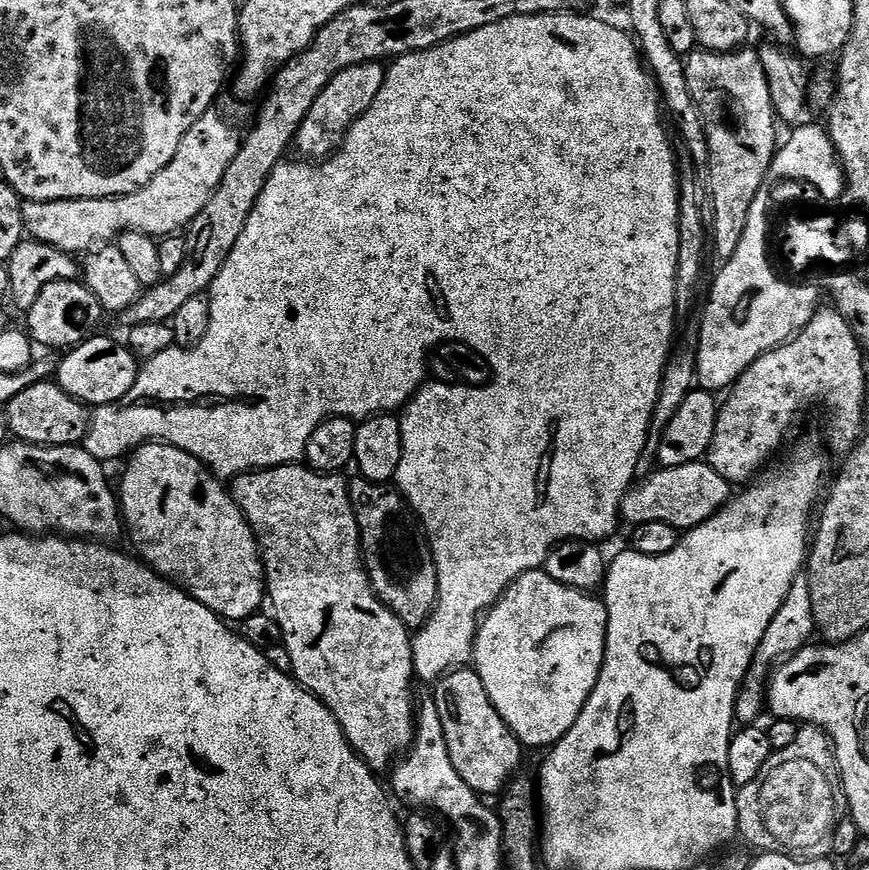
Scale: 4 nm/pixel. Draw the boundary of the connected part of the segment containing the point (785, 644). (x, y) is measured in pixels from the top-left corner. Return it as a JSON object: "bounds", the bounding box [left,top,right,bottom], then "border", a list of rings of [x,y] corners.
{"bounds":[736,578,815,726],"border":[[[799,578],[790,586],[790,594],[786,594],[786,602],[782,602],[778,614],[774,614],[774,622],[770,622],[770,626],[766,626],[766,634],[756,651],[756,659],[752,662],[752,670],[746,677],[746,686],[741,687],[736,697],[736,720],[741,725],[748,726],[759,721],[756,719],[759,718],[760,711],[762,713],[765,711],[766,692],[762,685],[765,683],[773,665],[800,651],[811,641],[808,639],[814,636],[815,632],[814,606],[810,606],[810,586],[807,579]]]}

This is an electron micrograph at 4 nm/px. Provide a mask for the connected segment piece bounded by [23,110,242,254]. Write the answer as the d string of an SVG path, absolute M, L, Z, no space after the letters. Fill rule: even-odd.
M210 110L190 126L186 138L182 138L182 146L178 146L178 154L174 154L168 165L137 192L89 200L25 203L25 233L31 239L63 252L84 254L93 246L115 241L124 232L141 232L153 238L163 238L187 229L192 220L198 218L202 206L210 202L214 190L218 190L226 166L234 162L234 154L238 154L240 149L241 129L236 129L216 111Z

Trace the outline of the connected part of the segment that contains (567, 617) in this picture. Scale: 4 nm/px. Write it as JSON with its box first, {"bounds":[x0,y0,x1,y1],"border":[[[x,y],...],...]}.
{"bounds":[471,570,608,749],"border":[[[543,570],[522,574],[483,613],[471,663],[486,686],[486,694],[490,694],[490,702],[494,702],[494,710],[525,749],[551,749],[578,722],[602,670],[607,633],[608,611],[603,599],[562,586]]]}

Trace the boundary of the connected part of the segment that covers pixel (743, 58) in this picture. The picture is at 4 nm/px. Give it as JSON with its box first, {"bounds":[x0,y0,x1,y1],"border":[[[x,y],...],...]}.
{"bounds":[684,46,778,262],"border":[[[745,46],[735,52],[710,52],[707,50],[697,50],[691,52],[684,61],[684,70],[686,72],[686,86],[690,88],[690,98],[694,98],[694,106],[698,106],[698,114],[704,123],[702,135],[708,143],[708,184],[706,180],[706,192],[712,195],[712,208],[710,204],[710,220],[712,216],[712,228],[710,224],[710,248],[716,251],[717,261],[723,262],[734,258],[734,250],[738,250],[738,242],[742,242],[742,230],[746,230],[746,218],[750,218],[750,206],[754,206],[754,198],[765,187],[764,179],[769,179],[772,170],[772,160],[776,156],[778,139],[776,140],[776,128],[778,121],[774,102],[770,102],[770,86],[766,82],[766,72],[762,70],[759,51]]]}

